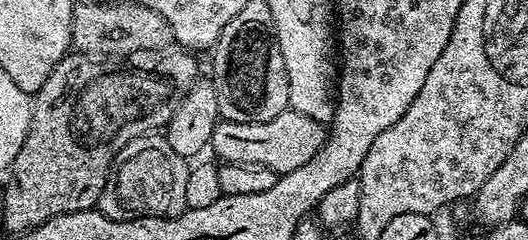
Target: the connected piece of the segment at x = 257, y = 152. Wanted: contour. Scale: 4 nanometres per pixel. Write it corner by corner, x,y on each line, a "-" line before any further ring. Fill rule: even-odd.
288,108
280,112
280,116
272,116
272,120
267,122
219,121
210,137
209,149
214,150
213,157
222,158
218,160
223,163
263,166
273,174
281,176
308,164
308,160
312,160
312,156
320,152
327,133
327,127
323,123
312,120
312,116
304,116

